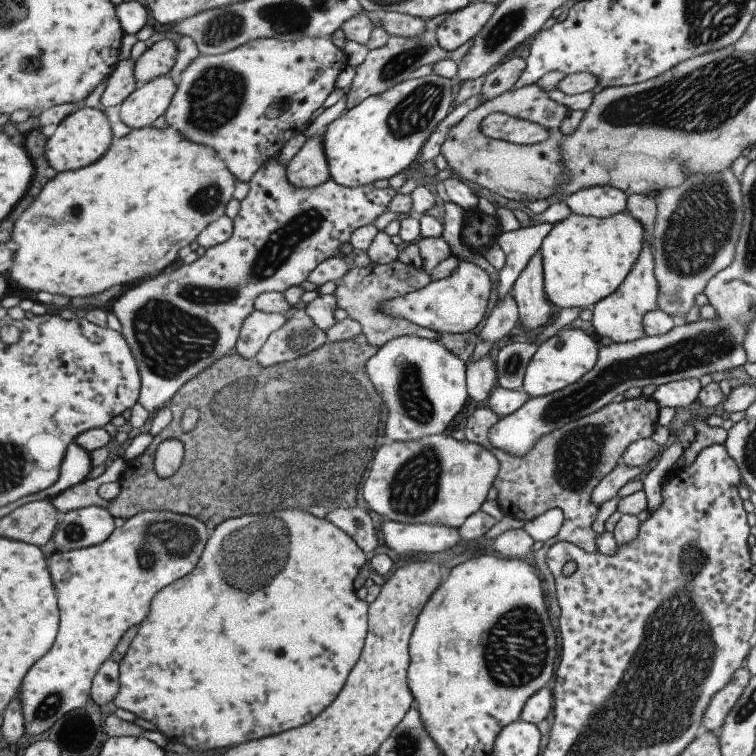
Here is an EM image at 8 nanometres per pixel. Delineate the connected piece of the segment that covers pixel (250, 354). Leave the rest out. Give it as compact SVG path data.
M253 309L241 324L233 351L244 359L253 358L267 337L286 321L288 315L289 313L271 314Z

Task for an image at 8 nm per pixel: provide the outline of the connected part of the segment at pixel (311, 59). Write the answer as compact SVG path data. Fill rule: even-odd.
M298 37L297 40L283 41L274 38L258 38L252 40L226 52L218 55L197 55L179 74L179 82L176 84L175 94L171 97L169 106L165 109L165 122L167 126L171 126L173 130L177 130L183 138L187 138L189 142L197 142L197 144L205 144L209 148L215 148L215 154L219 160L225 162L227 170L231 172L232 178L239 182L248 182L253 176L255 170L259 166L263 166L267 160L278 156L283 145L295 134L305 129L307 120L311 118L311 114L323 104L323 100L329 96L333 86L335 86L335 78L347 66L346 58L342 50L335 47L327 37Z

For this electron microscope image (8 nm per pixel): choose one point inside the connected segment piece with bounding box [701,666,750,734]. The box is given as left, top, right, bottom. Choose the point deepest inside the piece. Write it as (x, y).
(720, 703)

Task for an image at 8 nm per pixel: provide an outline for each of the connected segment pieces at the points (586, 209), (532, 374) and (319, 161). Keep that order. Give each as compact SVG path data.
M593 186L566 195L563 201L573 214L605 218L626 211L626 196L612 186Z
M561 329L539 346L527 363L521 389L529 397L542 397L578 381L597 362L597 338L580 329Z
M321 135L307 138L284 168L285 178L295 188L313 188L330 178Z

